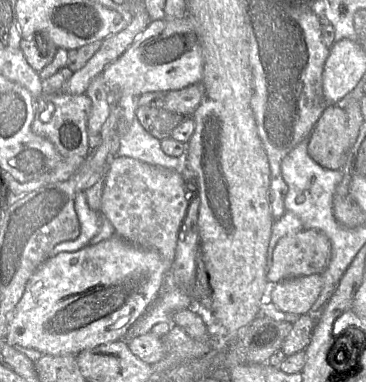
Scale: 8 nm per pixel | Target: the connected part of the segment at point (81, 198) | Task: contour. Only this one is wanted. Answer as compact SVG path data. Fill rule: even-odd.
M80 191L76 194L74 207L80 224L80 234L73 241L61 242L54 246L49 253L50 258L61 252L74 252L86 247L100 230L101 214L100 212L90 209L84 191Z

